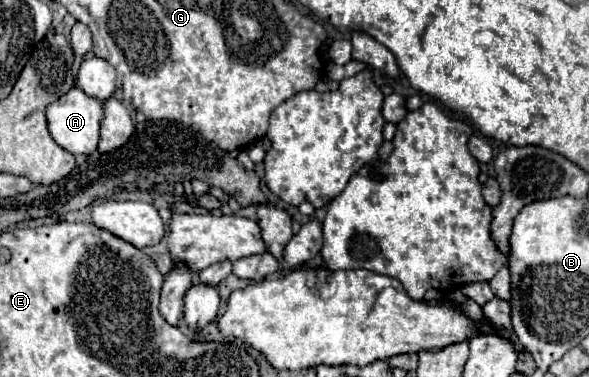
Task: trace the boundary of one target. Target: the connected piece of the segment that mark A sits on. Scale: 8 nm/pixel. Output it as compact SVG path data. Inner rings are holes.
M74 86L46 108L46 120L48 120L48 130L58 146L62 146L72 154L92 154L100 138L98 130L102 120L102 102L84 94Z

